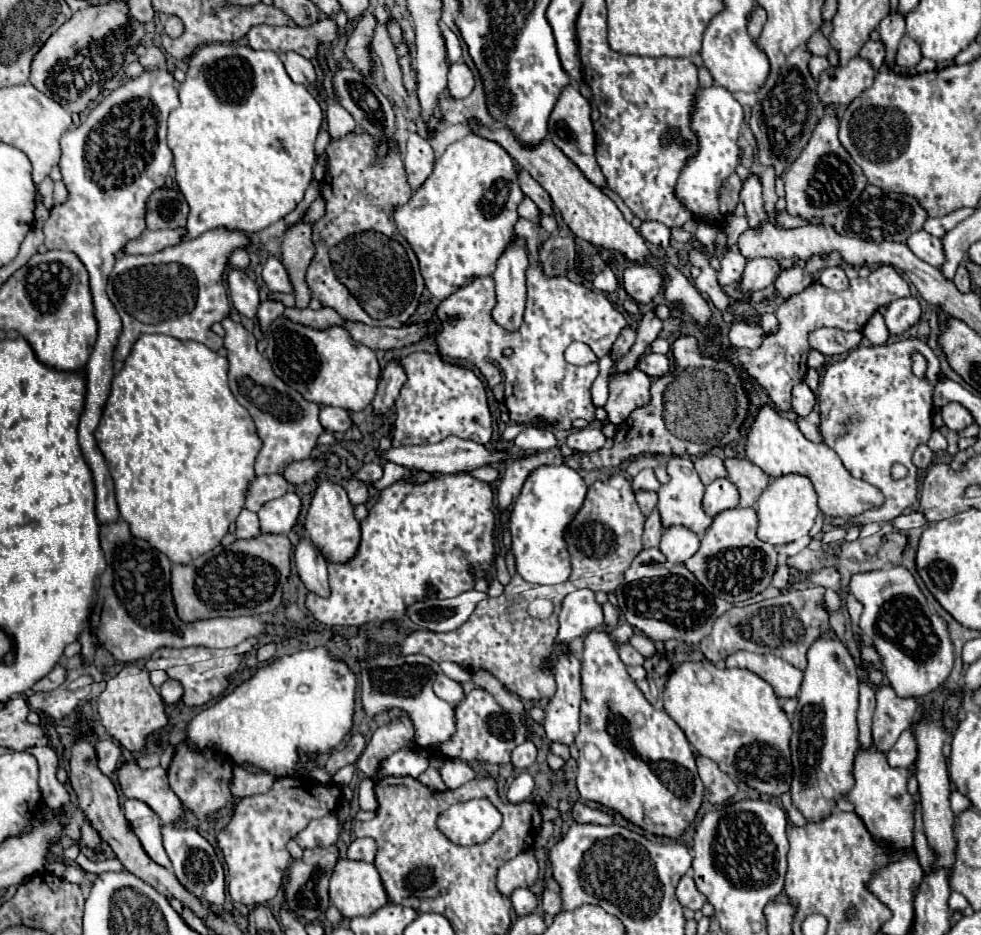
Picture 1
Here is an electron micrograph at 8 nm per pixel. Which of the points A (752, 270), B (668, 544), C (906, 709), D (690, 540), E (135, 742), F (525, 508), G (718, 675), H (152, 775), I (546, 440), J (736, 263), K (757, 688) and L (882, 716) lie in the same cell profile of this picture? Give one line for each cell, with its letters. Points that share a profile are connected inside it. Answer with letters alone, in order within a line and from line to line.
A
B D
C L
E
F
G K
H
I
J

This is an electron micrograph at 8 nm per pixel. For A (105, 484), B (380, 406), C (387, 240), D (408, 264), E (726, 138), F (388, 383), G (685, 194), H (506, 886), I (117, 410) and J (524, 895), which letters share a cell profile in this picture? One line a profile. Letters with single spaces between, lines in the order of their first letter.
A
B F
C D
E G
H
I
J

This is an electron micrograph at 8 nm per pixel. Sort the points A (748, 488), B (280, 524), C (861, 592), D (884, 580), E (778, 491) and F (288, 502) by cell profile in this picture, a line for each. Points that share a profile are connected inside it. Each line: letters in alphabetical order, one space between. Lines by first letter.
A
B F
C D
E

